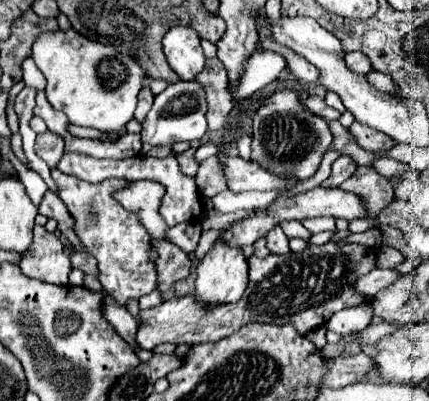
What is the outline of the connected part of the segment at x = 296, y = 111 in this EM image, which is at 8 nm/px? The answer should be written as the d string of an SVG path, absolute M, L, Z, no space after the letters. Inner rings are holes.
M277 91L267 97L265 103L253 115L253 153L251 161L259 163L267 171L279 175L295 175L299 179L309 179L319 169L319 163L329 149L333 135L329 125L313 115L301 101L295 91Z

